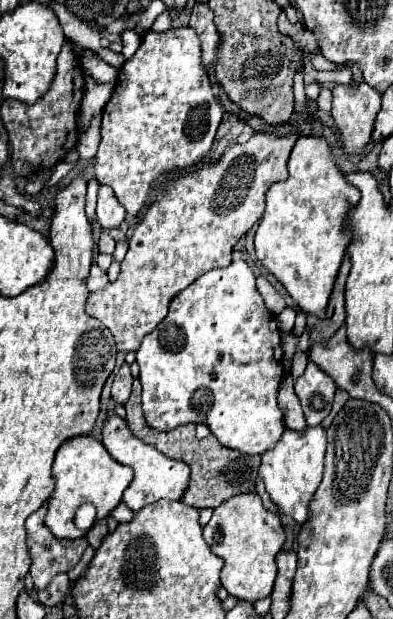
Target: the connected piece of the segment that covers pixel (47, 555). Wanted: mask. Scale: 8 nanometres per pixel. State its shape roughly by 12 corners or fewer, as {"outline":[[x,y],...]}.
{"outline":[[46,504],[28,516],[30,574],[42,590],[78,564],[86,538],[58,540]]}

